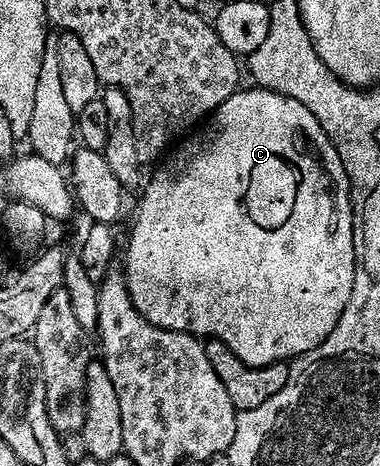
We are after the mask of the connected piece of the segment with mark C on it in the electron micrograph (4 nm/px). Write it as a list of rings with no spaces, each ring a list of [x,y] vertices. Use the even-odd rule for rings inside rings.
[[[241,89],[216,111],[216,135],[209,146],[204,142],[196,142],[189,150],[178,151],[155,171],[157,174],[153,176],[152,183],[143,187],[144,199],[140,202],[132,235],[128,238],[128,255],[125,258],[123,255],[122,258],[122,273],[128,282],[134,308],[143,318],[150,320],[150,324],[163,330],[226,344],[226,348],[230,348],[230,352],[234,352],[234,356],[238,356],[238,360],[248,366],[269,366],[275,362],[287,363],[303,354],[314,352],[314,348],[321,346],[330,332],[334,332],[354,292],[356,245],[352,219],[352,185],[348,182],[348,173],[334,144],[326,132],[322,132],[322,124],[314,120],[314,112],[298,104],[298,100],[290,100],[275,94],[273,90],[251,89]]]

